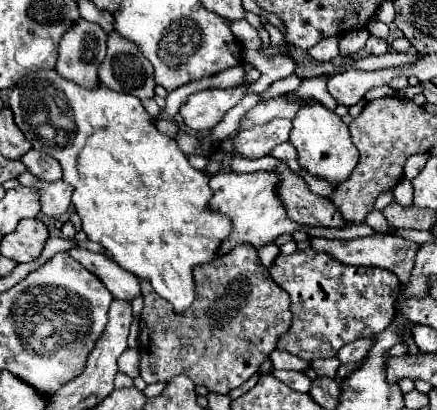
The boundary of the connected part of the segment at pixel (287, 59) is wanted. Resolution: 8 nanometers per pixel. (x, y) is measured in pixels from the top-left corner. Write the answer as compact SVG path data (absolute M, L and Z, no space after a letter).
M244 49L244 51L242 51L242 59L248 61L248 63L252 63L252 65L262 73L260 79L250 85L248 93L254 93L254 91L262 93L262 91L266 91L274 81L292 75L294 69L296 69L296 61L294 61L290 55L266 57L266 55L262 55L260 51Z

